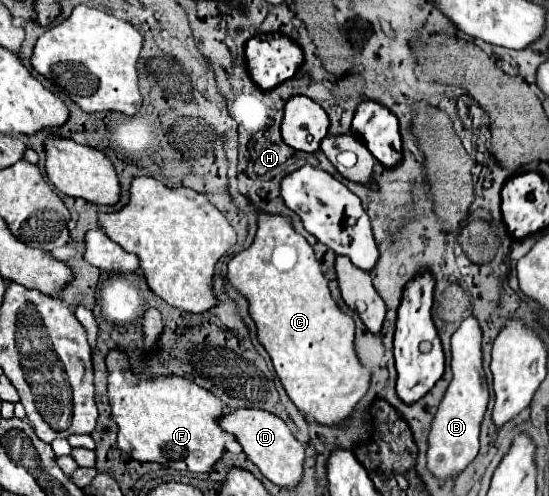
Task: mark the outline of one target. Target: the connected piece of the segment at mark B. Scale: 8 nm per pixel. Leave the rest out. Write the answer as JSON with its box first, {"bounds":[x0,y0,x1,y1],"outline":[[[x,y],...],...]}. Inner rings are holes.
{"bounds":[427,317,489,479],"outline":[[[467,317],[461,327],[451,337],[451,369],[453,381],[437,409],[437,415],[429,433],[427,469],[437,479],[447,479],[453,473],[461,473],[479,453],[479,425],[483,421],[489,391],[483,373],[483,353],[481,353],[481,327],[475,317]]]}

